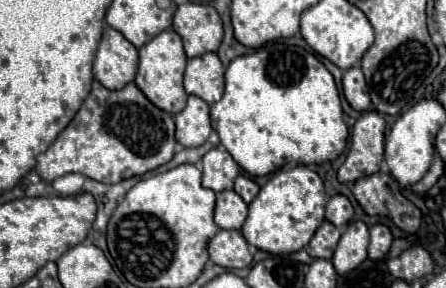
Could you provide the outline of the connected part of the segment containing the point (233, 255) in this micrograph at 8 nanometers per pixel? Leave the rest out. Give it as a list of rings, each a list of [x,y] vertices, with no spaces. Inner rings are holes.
[[[220,230],[208,244],[210,260],[224,268],[246,268],[252,264],[252,254],[240,230]]]

